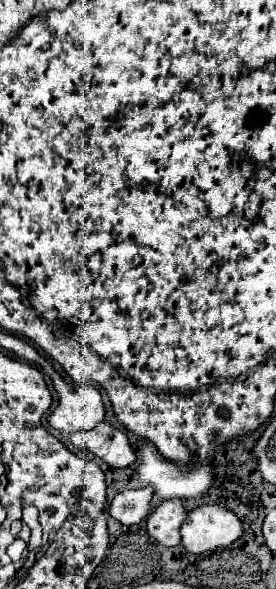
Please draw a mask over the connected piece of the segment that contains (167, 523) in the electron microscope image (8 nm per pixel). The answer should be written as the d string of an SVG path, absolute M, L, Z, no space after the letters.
M180 500L162 502L146 520L148 534L164 546L178 546L182 538L180 526L186 522L186 514L188 510Z

